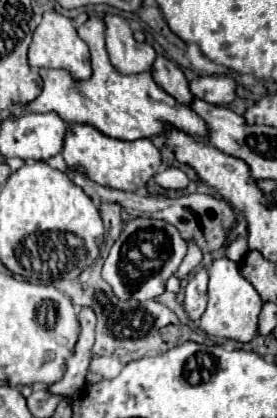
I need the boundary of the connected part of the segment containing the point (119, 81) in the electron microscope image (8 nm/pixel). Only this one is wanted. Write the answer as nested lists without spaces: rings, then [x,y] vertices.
[[[89,17],[79,29],[79,37],[89,45],[93,75],[89,81],[73,81],[65,69],[41,69],[43,91],[41,95],[27,105],[27,111],[49,113],[55,111],[61,119],[73,125],[91,125],[103,135],[121,141],[137,141],[137,139],[153,139],[155,135],[167,133],[167,129],[179,129],[183,133],[191,133],[193,137],[203,137],[209,143],[209,133],[205,121],[189,107],[175,101],[169,93],[165,93],[151,77],[149,71],[137,75],[119,73],[107,55],[105,49],[105,25],[101,17]]]

